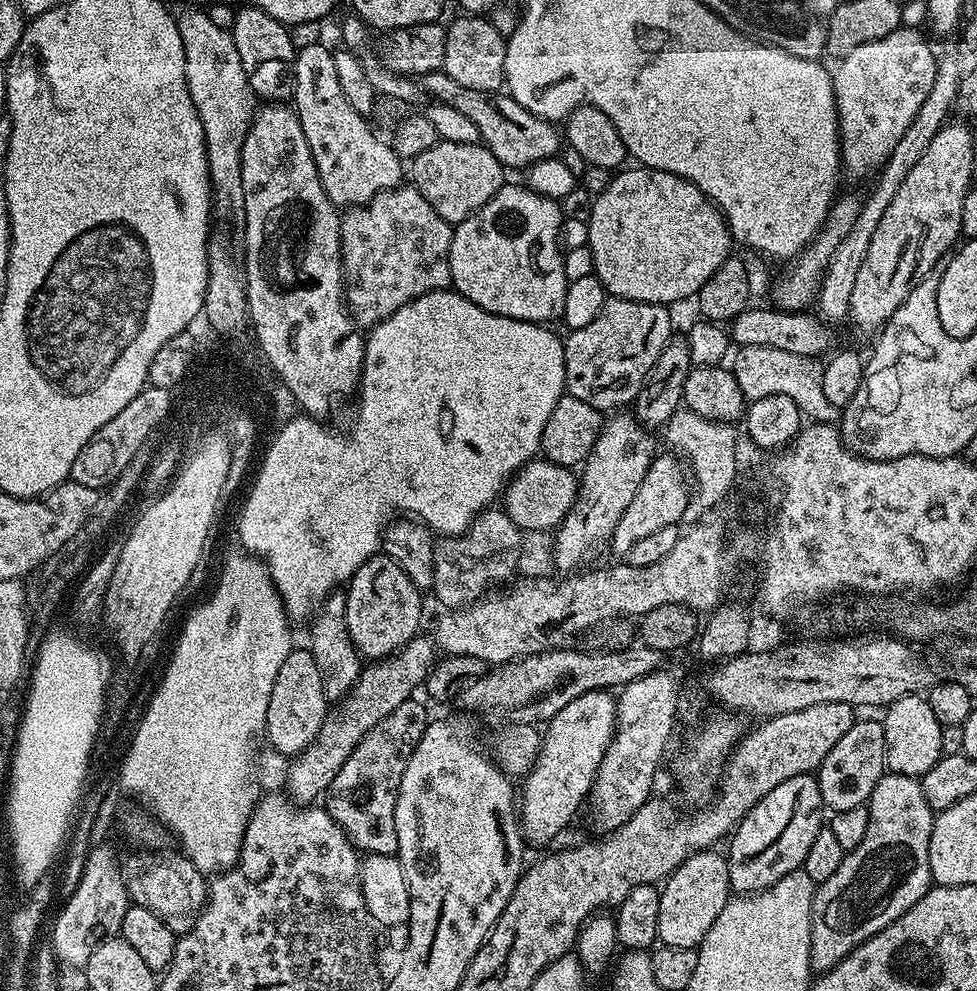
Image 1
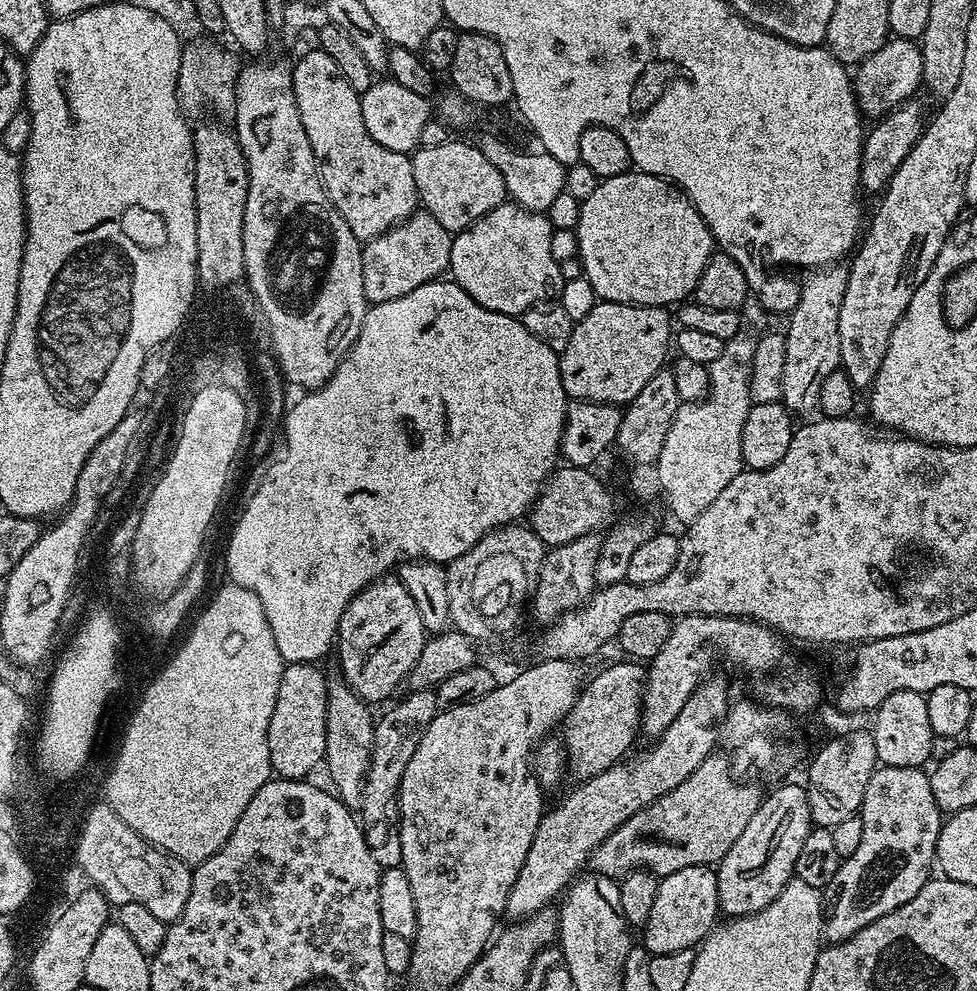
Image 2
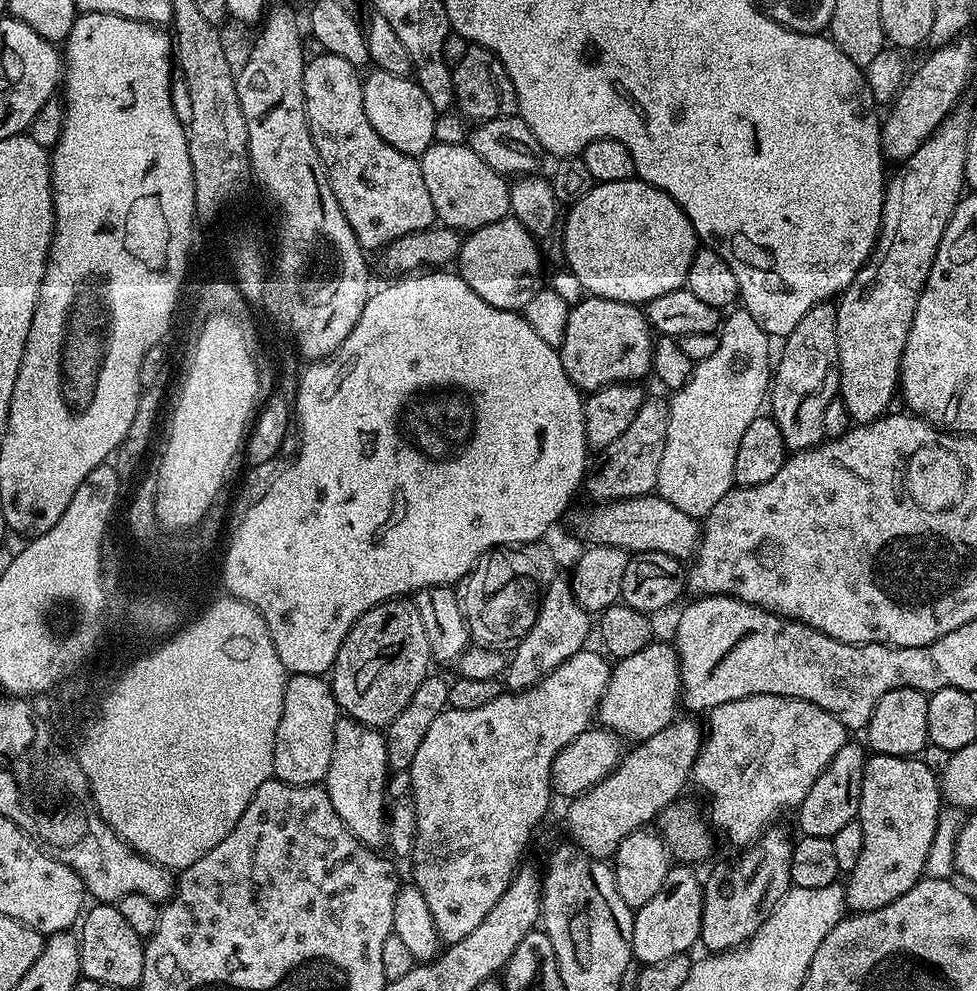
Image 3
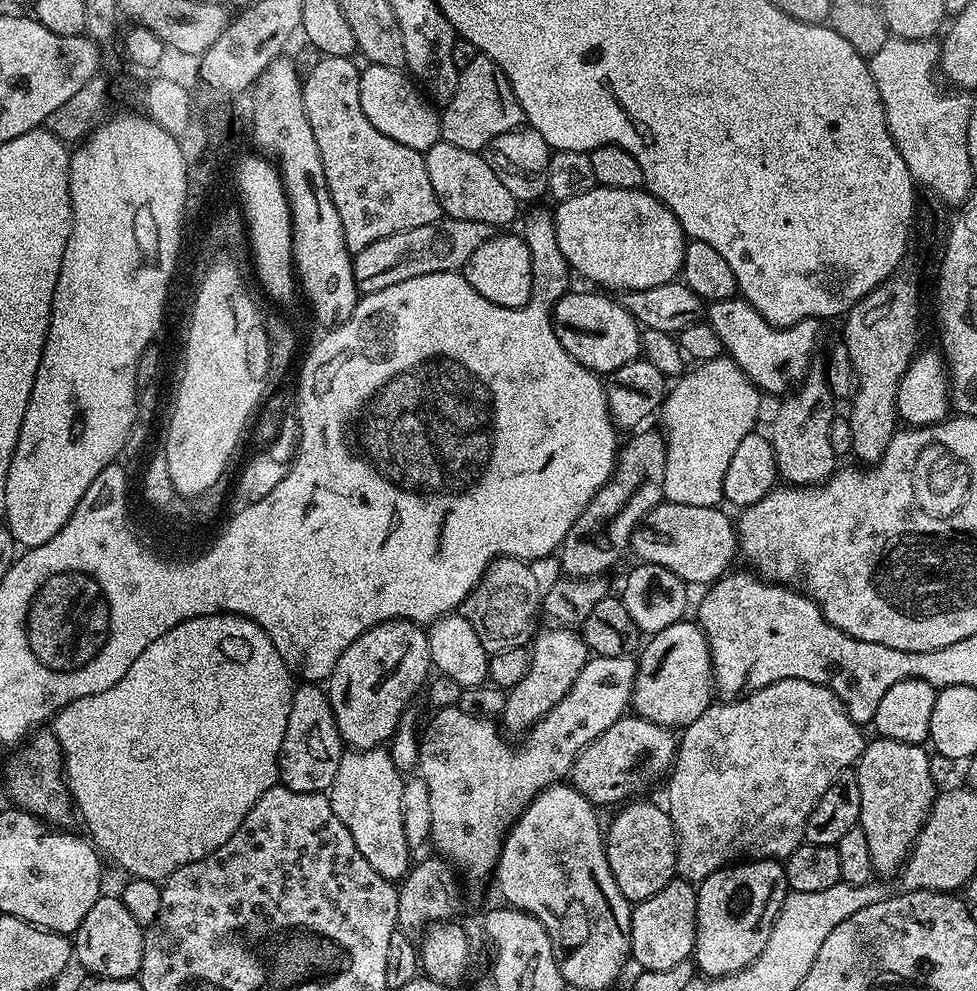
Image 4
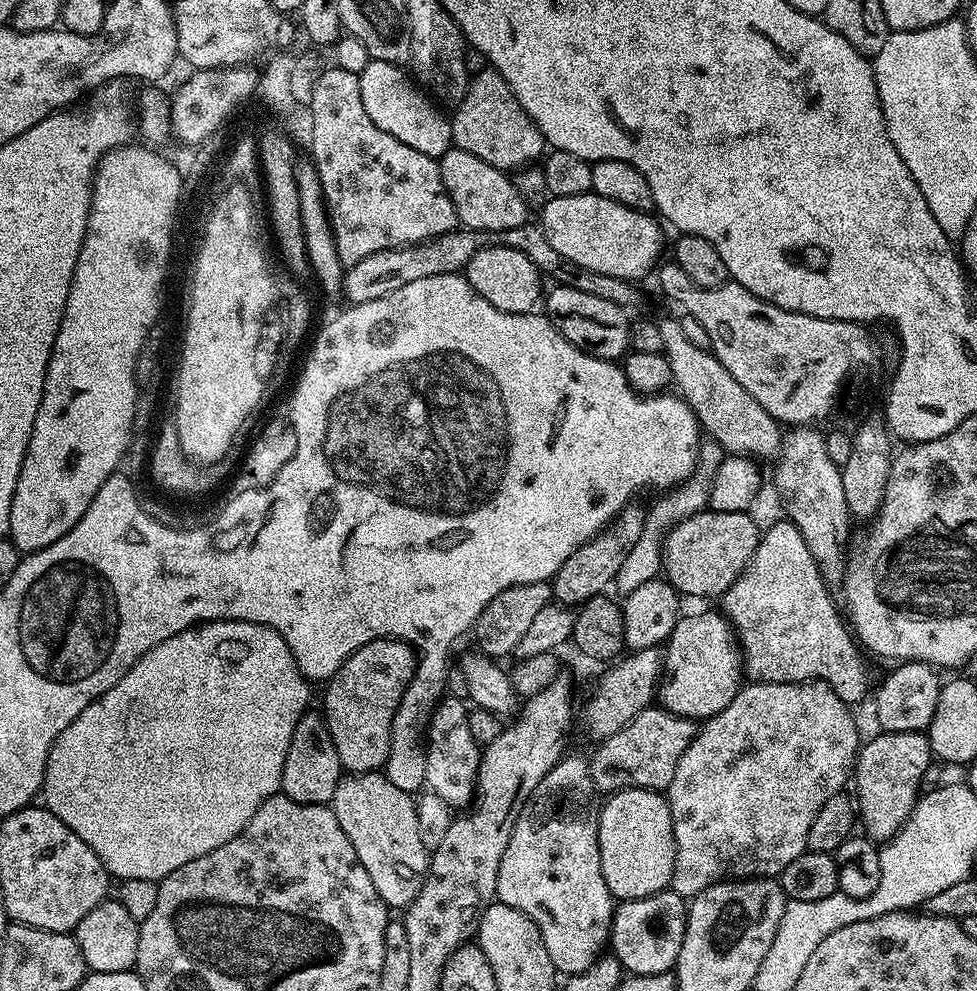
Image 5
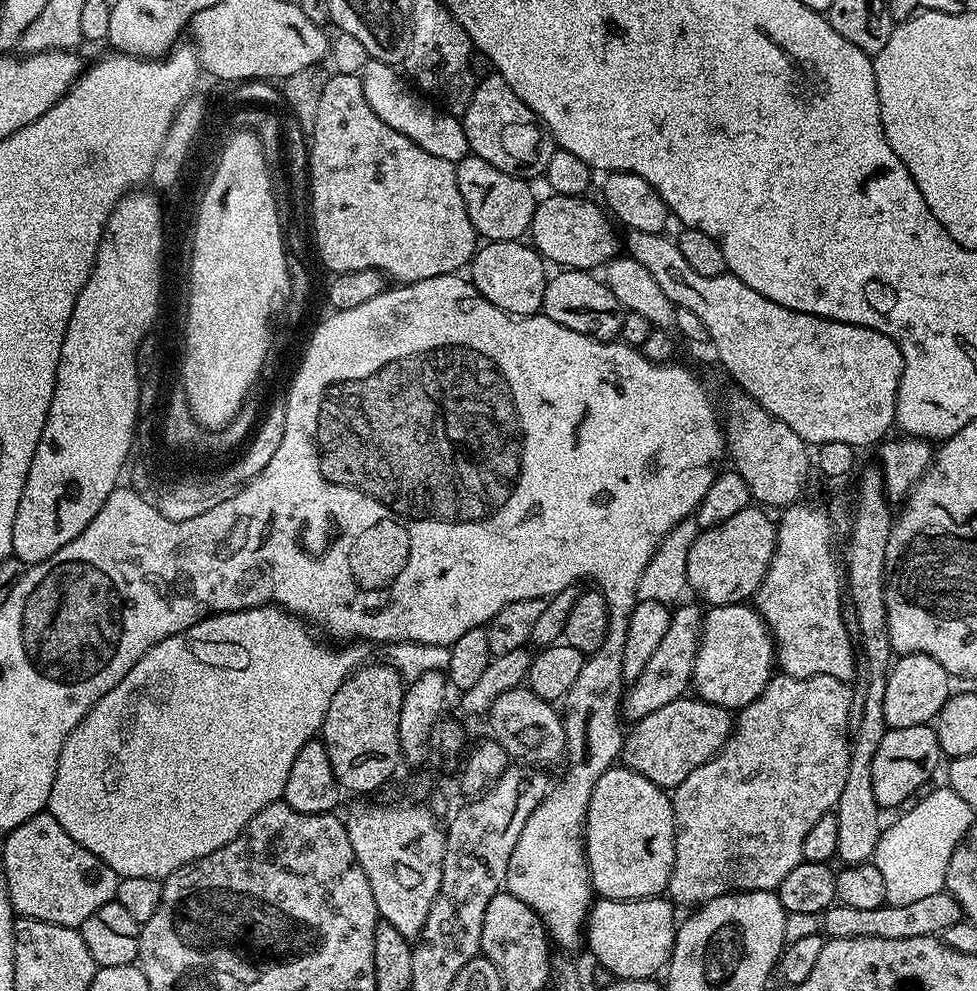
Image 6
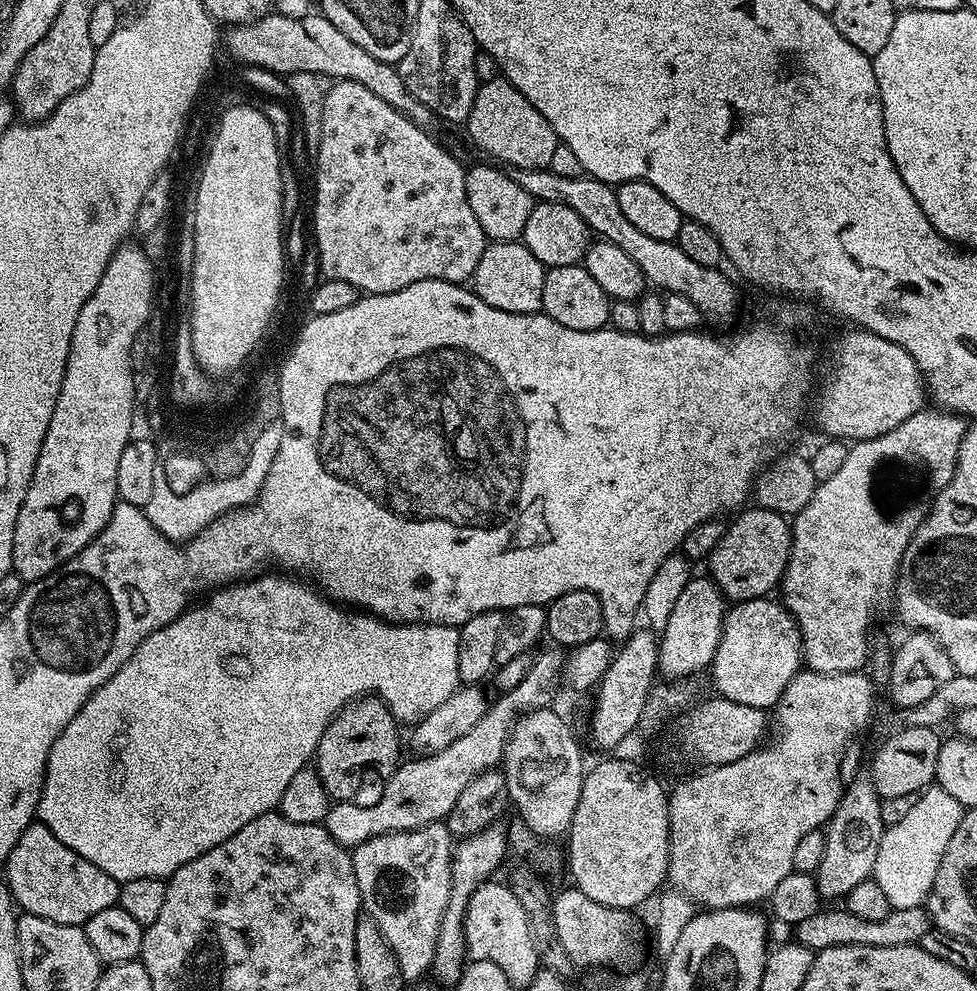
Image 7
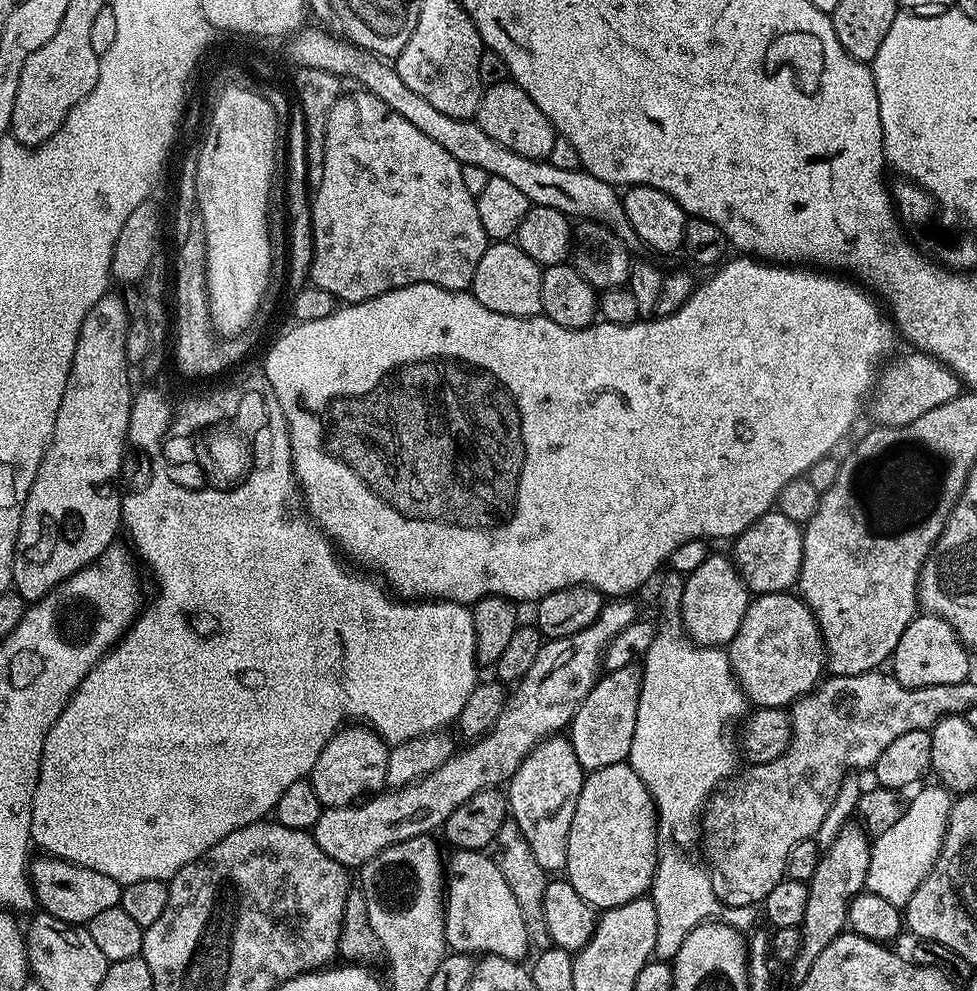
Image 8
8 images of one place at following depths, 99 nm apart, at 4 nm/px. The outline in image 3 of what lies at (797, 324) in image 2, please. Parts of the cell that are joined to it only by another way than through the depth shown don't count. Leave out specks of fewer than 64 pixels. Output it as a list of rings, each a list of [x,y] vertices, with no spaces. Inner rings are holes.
[[[825,302],[806,310],[806,315],[798,321],[798,326],[783,337],[784,349],[780,352],[780,360],[775,361],[770,381],[770,415],[778,422],[778,430],[782,430],[785,449],[801,452],[804,448],[817,447],[825,439],[822,430],[822,417],[826,406],[837,399],[840,391],[840,363],[838,362],[838,314],[836,304]]]

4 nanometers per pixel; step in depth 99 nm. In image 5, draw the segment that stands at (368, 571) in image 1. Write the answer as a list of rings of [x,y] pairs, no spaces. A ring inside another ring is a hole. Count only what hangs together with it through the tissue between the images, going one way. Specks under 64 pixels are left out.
[[[375,640],[362,646],[327,681],[324,692],[322,715],[328,721],[328,729],[334,742],[334,750],[340,759],[340,767],[345,773],[359,774],[383,769],[390,754],[391,722],[394,720],[398,704],[402,702],[403,692],[410,686],[411,676],[415,672],[417,653],[411,644],[404,640]]]

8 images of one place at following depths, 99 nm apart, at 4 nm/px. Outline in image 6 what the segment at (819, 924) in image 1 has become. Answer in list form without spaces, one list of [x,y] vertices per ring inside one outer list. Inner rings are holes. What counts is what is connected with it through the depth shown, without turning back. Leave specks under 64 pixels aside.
[[[932,724],[918,726],[902,726],[889,728],[874,753],[874,798],[880,803],[881,809],[899,809],[913,799],[915,791],[922,782],[933,779],[936,767],[942,761],[942,753],[938,746],[938,734]]]

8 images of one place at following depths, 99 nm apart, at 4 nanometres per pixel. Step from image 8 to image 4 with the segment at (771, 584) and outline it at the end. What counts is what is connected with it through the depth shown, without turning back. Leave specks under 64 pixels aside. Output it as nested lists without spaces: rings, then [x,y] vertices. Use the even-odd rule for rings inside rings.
[[[662,502],[657,508],[650,510],[648,517],[633,532],[630,545],[631,555],[636,555],[637,561],[646,564],[666,566],[666,570],[670,570],[670,574],[678,574],[678,578],[682,578],[684,583],[689,586],[715,584],[729,571],[728,563],[734,558],[737,559],[738,556],[736,525],[733,517],[728,517],[722,509],[723,507],[720,506],[711,508],[710,506],[682,506]]]

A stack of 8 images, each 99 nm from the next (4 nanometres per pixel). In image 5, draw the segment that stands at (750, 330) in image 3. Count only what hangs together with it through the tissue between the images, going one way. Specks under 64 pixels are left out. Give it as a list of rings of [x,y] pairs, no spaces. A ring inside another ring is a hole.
[[[715,442],[701,443],[700,459],[696,462],[696,471],[687,480],[682,481],[675,488],[663,493],[657,499],[660,501],[652,509],[650,507],[647,509],[644,518],[644,529],[638,538],[638,542],[634,542],[634,546],[626,554],[622,566],[618,566],[614,588],[617,588],[620,594],[627,594],[638,590],[638,586],[642,586],[642,582],[650,582],[661,575],[662,549],[665,536],[667,536],[668,531],[675,524],[682,522],[687,516],[693,516],[708,508],[710,486],[712,485],[712,479],[718,470],[721,459],[722,449],[719,444]]]

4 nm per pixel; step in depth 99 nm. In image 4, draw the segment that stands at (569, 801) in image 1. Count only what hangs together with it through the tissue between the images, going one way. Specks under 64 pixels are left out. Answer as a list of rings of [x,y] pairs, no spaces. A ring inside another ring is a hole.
[[[685,618],[666,626],[666,630],[655,633],[649,640],[652,641],[649,644],[647,641],[638,652],[631,711],[643,720],[649,720],[663,728],[673,730],[688,728],[697,718],[702,718],[704,711],[714,702],[712,659],[708,649],[708,639],[704,637],[699,623]]]

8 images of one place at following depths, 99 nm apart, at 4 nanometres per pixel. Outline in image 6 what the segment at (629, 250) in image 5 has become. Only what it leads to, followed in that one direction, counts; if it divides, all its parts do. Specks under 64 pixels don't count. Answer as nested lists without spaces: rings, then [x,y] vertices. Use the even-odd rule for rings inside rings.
[[[548,194],[545,200],[543,197],[537,203],[530,240],[545,261],[552,263],[553,260],[564,270],[596,270],[618,255],[613,221],[606,215],[605,209],[596,204],[591,204],[588,198],[555,194]]]

